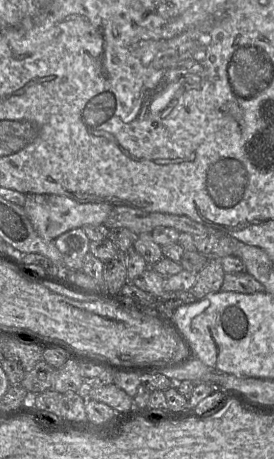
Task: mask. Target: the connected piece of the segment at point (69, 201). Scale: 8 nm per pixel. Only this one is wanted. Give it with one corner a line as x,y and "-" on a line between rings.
32,193
32,194
26,194
26,200
25,200
23,209
24,209
27,217
29,218
33,228
36,230
36,232
45,240
54,241
58,236
60,236
61,234
63,234
71,229
78,228
78,227
82,228
85,225
103,224
105,222
106,218
108,217
113,205
123,205
123,204
111,204
108,202
79,202
79,201
76,201
72,198
67,197
67,196
62,196
62,195
57,195
57,194
35,194
35,193

